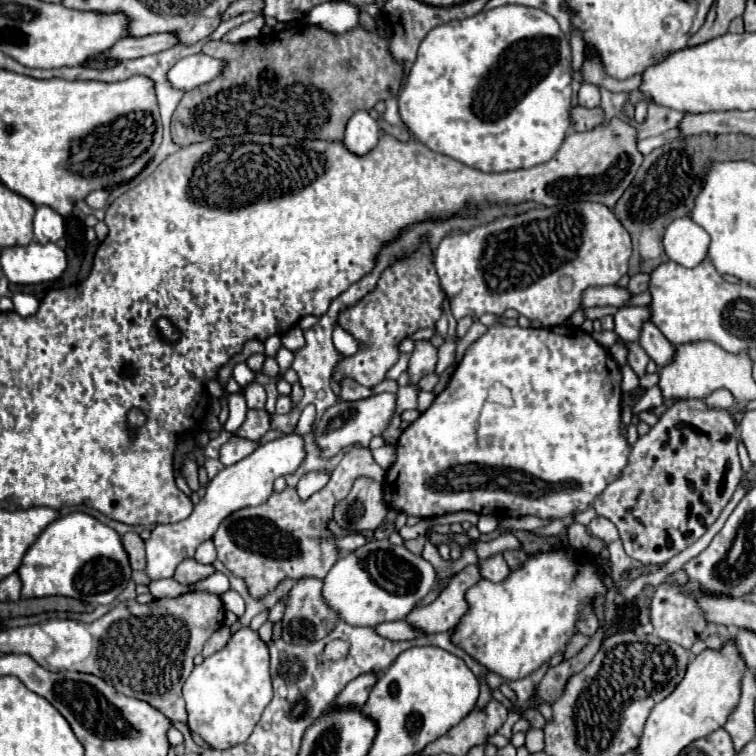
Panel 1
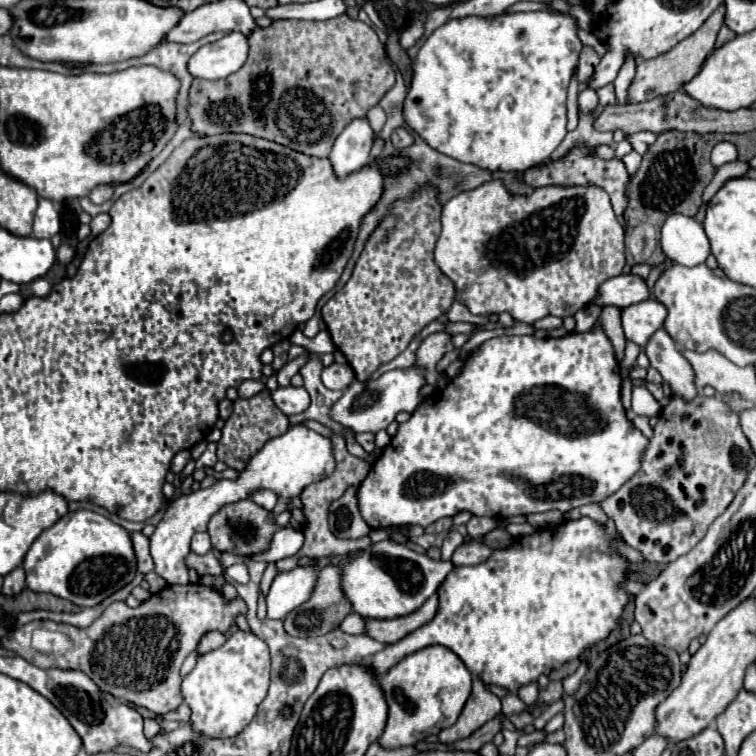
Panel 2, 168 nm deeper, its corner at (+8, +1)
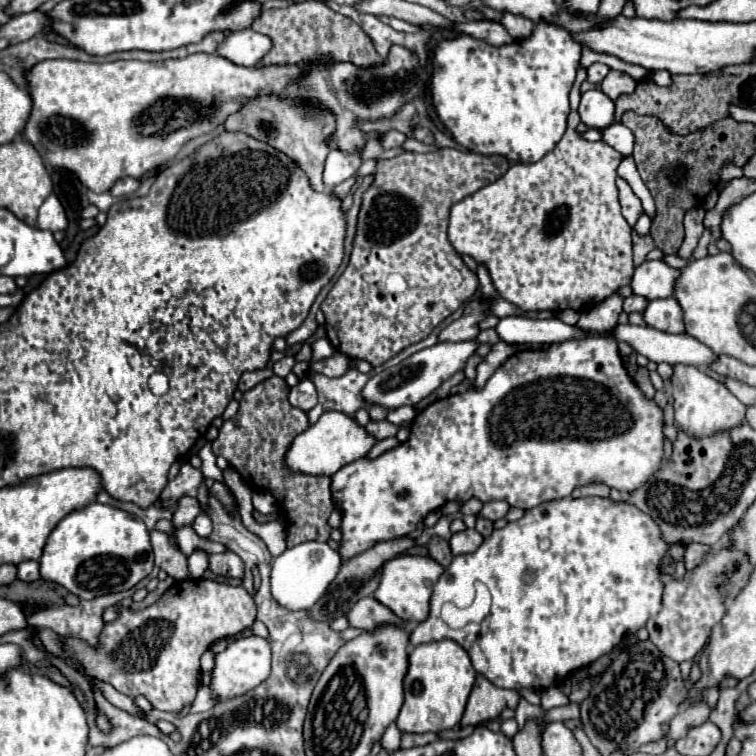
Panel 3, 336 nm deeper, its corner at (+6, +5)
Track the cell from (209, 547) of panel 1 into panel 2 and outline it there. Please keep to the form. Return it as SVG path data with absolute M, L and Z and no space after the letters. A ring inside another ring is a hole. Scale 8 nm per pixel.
M208 532L194 534L194 538L192 538L192 552L206 554L206 552L210 552L210 548L212 548L212 542L210 542L210 534Z

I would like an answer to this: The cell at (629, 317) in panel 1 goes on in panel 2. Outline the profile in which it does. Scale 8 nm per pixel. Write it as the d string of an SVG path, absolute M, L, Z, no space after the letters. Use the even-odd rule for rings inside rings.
M650 298L638 304L632 304L622 310L622 328L628 340L638 344L642 350L652 338L652 334L664 328L668 310L662 302Z

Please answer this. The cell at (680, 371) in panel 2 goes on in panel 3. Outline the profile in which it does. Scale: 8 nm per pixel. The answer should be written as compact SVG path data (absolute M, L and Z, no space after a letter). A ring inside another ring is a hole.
M672 366L672 394L674 394L674 410L676 424L696 436L708 436L718 430L728 430L740 422L744 422L746 406L730 394L730 390L708 376L698 366Z

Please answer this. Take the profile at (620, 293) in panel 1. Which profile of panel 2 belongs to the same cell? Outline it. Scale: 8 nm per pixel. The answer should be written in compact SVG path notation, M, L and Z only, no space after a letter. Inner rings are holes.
M620 274L610 278L600 286L600 298L596 298L598 306L618 306L626 308L650 298L650 288L644 278L636 274Z

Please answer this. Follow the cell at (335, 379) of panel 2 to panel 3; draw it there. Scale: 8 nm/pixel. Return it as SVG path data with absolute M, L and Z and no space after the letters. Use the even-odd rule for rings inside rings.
M336 352L334 356L330 356L330 358L324 360L324 362L314 362L314 364L310 364L310 368L312 368L314 372L324 374L324 376L338 378L338 376L346 374L346 370L348 370L348 358L346 358L344 354L340 354L340 352Z

